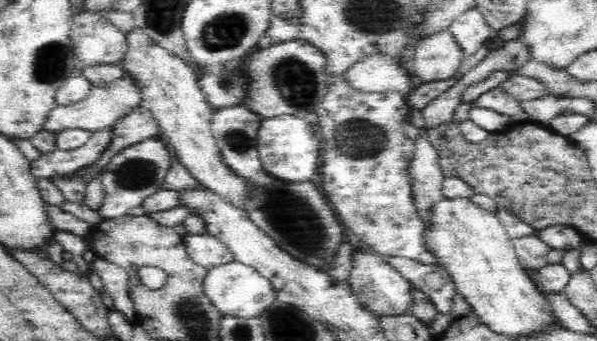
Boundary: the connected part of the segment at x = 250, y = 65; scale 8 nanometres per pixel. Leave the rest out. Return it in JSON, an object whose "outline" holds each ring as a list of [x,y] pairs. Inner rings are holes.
{"outline":[[[292,39],[268,48],[258,46],[229,65],[229,70],[234,68],[244,81],[244,96],[239,104],[263,120],[282,116],[305,119],[308,113],[317,112],[318,104],[329,94],[326,58],[307,40]]]}

